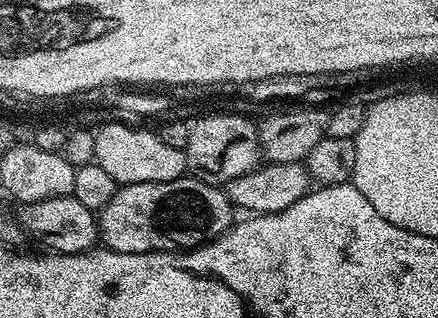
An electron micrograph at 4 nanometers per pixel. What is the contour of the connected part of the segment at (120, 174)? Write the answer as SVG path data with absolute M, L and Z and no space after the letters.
M115 121L112 125L103 125L94 130L94 164L105 167L108 175L119 185L133 183L165 183L188 172L186 152L177 147L169 147L159 138L158 132L147 129L134 129L131 125L122 125Z

